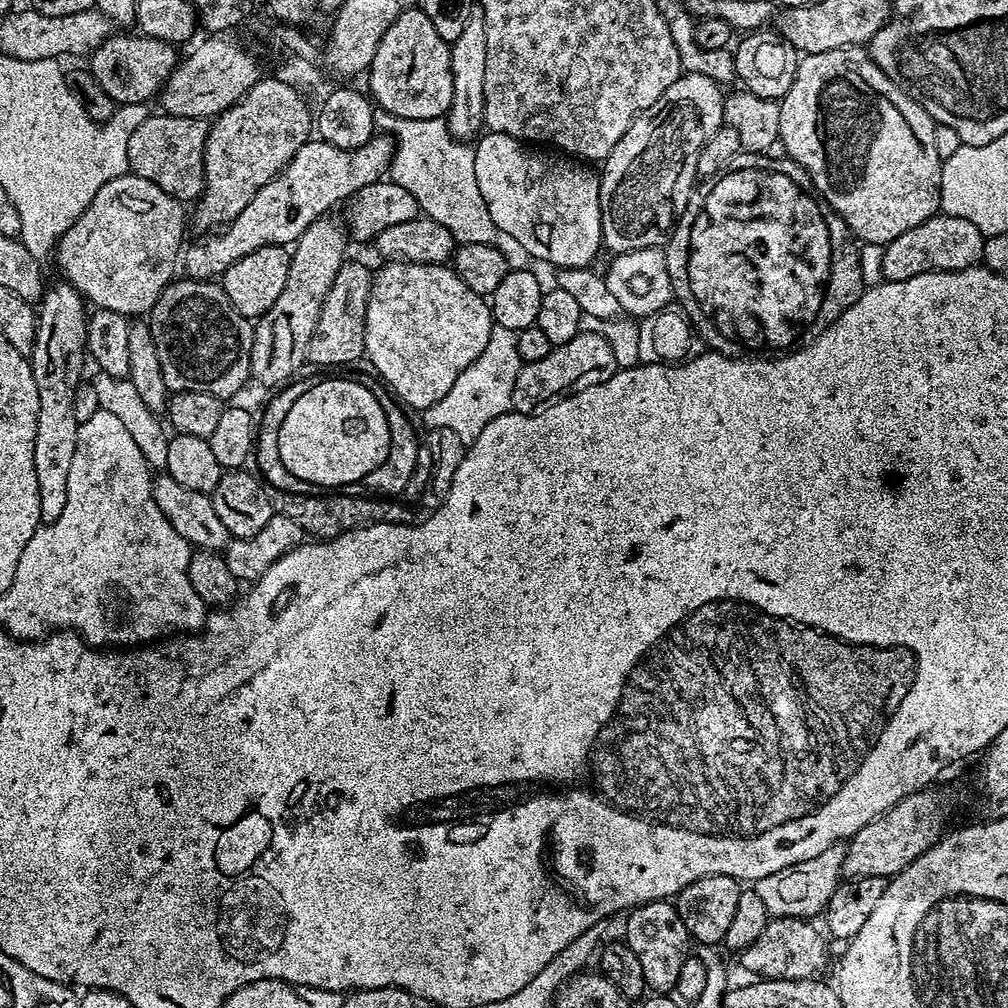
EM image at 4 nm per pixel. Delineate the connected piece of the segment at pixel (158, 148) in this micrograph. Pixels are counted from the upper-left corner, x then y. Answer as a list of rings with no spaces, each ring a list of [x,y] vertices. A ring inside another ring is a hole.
[[[149,114],[128,139],[128,172],[162,186],[166,194],[181,202],[199,200],[204,195],[204,151],[209,127],[204,118]]]

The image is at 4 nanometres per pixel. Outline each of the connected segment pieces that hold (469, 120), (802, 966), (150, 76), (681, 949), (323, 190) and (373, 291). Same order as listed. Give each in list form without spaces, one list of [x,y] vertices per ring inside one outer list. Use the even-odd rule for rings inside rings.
[[[479,4],[472,6],[465,29],[458,38],[451,41],[449,48],[454,94],[451,96],[451,106],[447,110],[446,121],[456,140],[472,142],[481,135],[482,129],[485,127],[486,28],[483,7]]]
[[[777,916],[769,919],[766,930],[762,930],[762,938],[758,938],[758,942],[754,942],[739,953],[738,960],[740,964],[748,972],[753,972],[753,977],[763,978],[766,980],[811,980],[814,974],[824,964],[824,940],[821,929],[815,928],[815,923],[809,922],[807,919],[799,916]]]
[[[113,34],[104,40],[90,54],[90,71],[92,77],[114,98],[117,106],[125,104],[148,104],[164,87],[178,63],[177,45],[167,44],[158,38],[143,34],[137,36],[119,36]]]
[[[655,900],[631,909],[626,916],[624,940],[642,965],[645,985],[656,994],[671,993],[676,987],[678,973],[682,971],[682,962],[690,952],[690,937],[686,926],[682,926],[682,918],[676,912],[675,903]]]
[[[373,134],[370,142],[357,148],[339,148],[322,139],[310,138],[291,162],[250,198],[238,218],[230,221],[219,234],[209,235],[212,237],[205,244],[189,243],[183,249],[183,271],[185,268],[191,279],[211,281],[212,272],[224,273],[238,258],[246,258],[246,254],[262,246],[295,245],[300,235],[314,221],[331,213],[328,211],[339,200],[347,201],[368,184],[377,183],[389,171],[396,147],[397,141],[388,134]]]
[[[403,259],[388,260],[380,269],[375,269],[372,287],[368,289],[368,305],[366,306],[366,338],[364,339],[366,360],[373,364],[371,367],[375,375],[379,376],[409,409],[423,410],[434,406],[434,402],[442,399],[450,390],[450,386],[458,382],[458,374],[462,374],[462,370],[466,370],[466,366],[470,366],[470,362],[474,362],[474,358],[478,358],[478,354],[486,350],[486,342],[490,342],[493,327],[489,301],[474,290],[470,290],[470,286],[466,286],[466,282],[457,274],[455,267],[448,264],[415,264],[412,260]]]

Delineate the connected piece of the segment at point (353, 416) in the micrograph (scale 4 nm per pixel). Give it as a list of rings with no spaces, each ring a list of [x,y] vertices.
[[[359,379],[320,380],[309,383],[306,394],[286,410],[282,426],[278,430],[278,454],[280,467],[304,484],[317,484],[320,490],[340,490],[343,484],[367,481],[370,470],[382,466],[390,446],[390,430],[386,426],[386,414],[368,387]]]

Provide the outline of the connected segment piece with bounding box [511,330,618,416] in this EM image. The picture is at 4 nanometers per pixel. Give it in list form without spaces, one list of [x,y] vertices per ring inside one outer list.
[[[582,330],[570,342],[557,344],[539,362],[521,363],[520,373],[514,382],[511,411],[527,416],[573,393],[581,392],[594,384],[606,382],[618,371],[616,352],[600,332]]]

